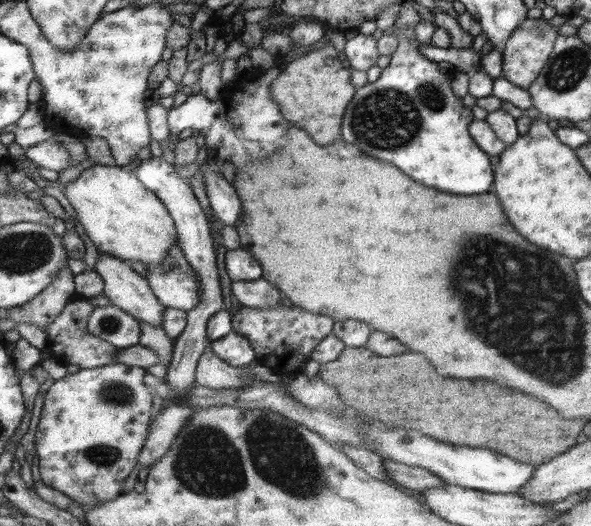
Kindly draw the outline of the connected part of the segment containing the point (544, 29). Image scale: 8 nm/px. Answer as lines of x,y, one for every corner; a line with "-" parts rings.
528,17
501,48
503,78
520,88
528,90
528,87
533,86
537,80
542,67
549,62
557,38
558,26
554,26
550,20
542,17
538,19

